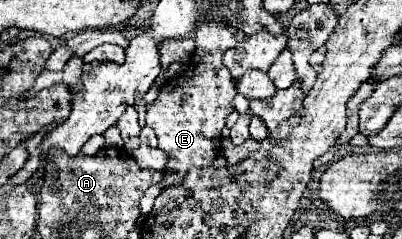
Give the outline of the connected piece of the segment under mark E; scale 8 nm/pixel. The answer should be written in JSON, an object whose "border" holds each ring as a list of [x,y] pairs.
{"border":[[[206,21],[196,29],[194,41],[196,51],[186,71],[174,79],[168,79],[166,85],[160,89],[156,101],[146,107],[146,125],[154,129],[158,147],[168,153],[168,163],[164,169],[164,181],[148,189],[140,199],[144,215],[152,211],[152,203],[162,189],[170,187],[172,183],[180,185],[190,167],[212,165],[212,161],[220,153],[220,133],[226,125],[226,117],[234,111],[232,99],[236,97],[236,87],[230,71],[222,63],[222,55],[238,43],[236,37],[226,27],[214,21]]]}

